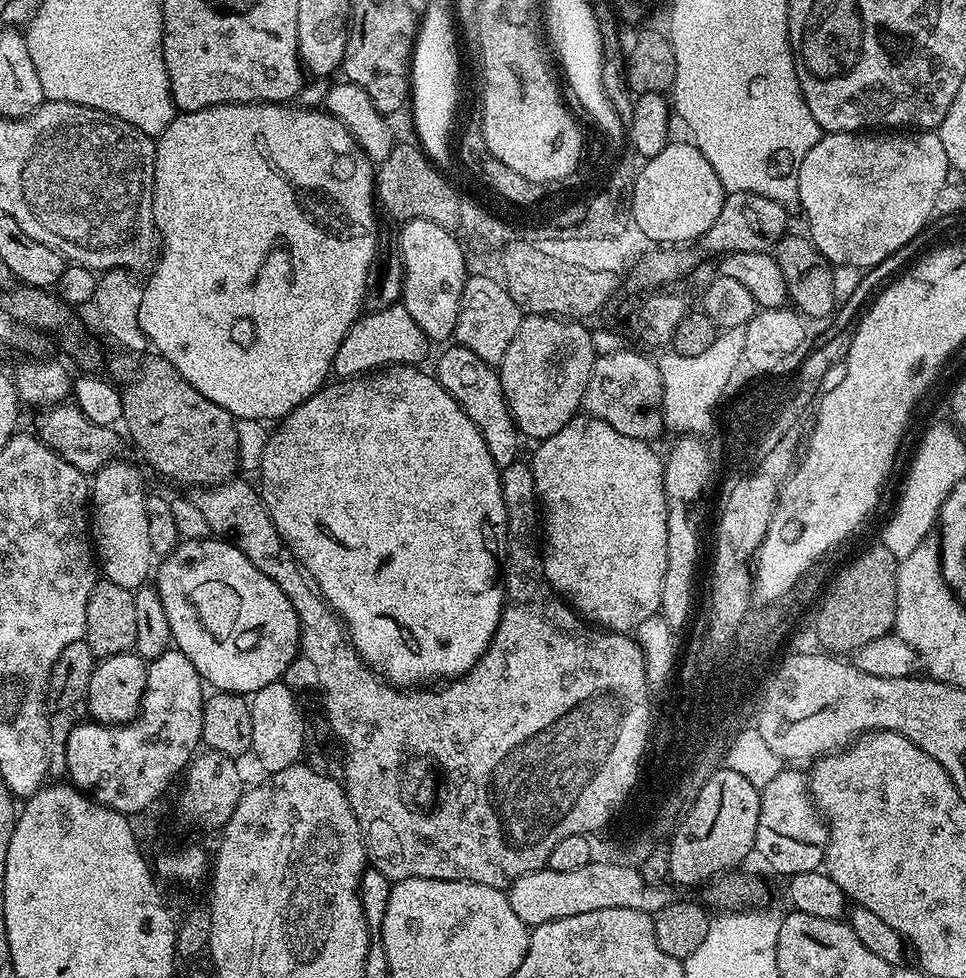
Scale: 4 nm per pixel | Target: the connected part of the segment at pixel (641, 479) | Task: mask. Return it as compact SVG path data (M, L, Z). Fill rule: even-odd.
M584 414L572 417L570 423L562 426L558 434L539 441L535 445L536 453L530 459L530 467L534 474L534 486L539 503L542 505L542 555L544 557L544 576L550 587L560 593L561 597L585 621L610 632L635 633L640 623L651 615L659 613L662 602L662 578L666 578L666 490L664 489L664 460L655 452L653 445L647 440L630 438L626 434L618 434L614 426L606 422L589 418Z

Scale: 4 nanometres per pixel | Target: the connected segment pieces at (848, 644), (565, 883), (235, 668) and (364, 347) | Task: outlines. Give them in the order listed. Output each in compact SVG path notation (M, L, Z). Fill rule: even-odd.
M876 546L866 549L857 560L850 561L836 572L816 612L816 636L829 653L855 653L856 649L866 646L866 642L874 642L874 638L882 638L893 631L896 623L897 567L894 554Z
M593 862L579 870L550 870L540 868L530 874L522 874L512 881L506 892L514 914L529 926L554 922L558 918L570 918L574 914L586 914L590 910L625 908L655 914L674 900L674 894L664 884L648 884L639 868Z
M209 538L177 543L159 561L154 572L154 587L166 610L166 618L170 618L173 645L194 662L200 679L212 683L218 692L253 694L262 690L283 677L300 650L300 619L294 614L290 598L282 594L278 582L266 578L242 550L226 540Z
M399 303L390 306L386 310L369 312L357 318L350 326L346 338L342 338L342 342L338 346L338 354L334 354L332 366L335 375L340 378L359 376L367 373L369 369L379 370L393 364L411 364L416 366L421 363L419 360L427 354L428 348L430 348L430 342L426 338L426 334L422 334L422 329L418 326L418 322L414 322L414 318L410 318L410 310L406 310L403 303Z

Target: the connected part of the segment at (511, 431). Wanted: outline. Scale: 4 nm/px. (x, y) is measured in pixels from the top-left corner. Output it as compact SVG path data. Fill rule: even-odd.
M448 346L436 364L434 375L443 388L462 406L464 413L478 426L482 438L486 442L486 450L490 450L490 458L494 458L496 467L503 469L517 463L522 437L516 431L516 423L512 421L512 411L502 390L499 371L493 365L482 362L478 354L459 346ZM504 448L504 452L500 452Z

